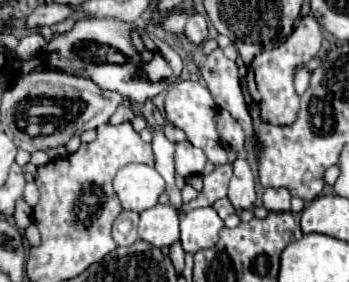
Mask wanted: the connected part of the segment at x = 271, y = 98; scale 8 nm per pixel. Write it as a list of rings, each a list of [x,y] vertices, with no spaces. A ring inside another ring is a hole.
[[[304,16],[304,18],[300,18],[298,26],[294,28],[294,32],[288,36],[288,40],[282,46],[254,56],[254,60],[250,64],[250,70],[252,70],[250,96],[260,106],[264,122],[284,126],[284,124],[292,124],[296,120],[298,96],[294,92],[294,72],[298,68],[302,68],[302,64],[306,64],[308,60],[316,58],[320,44],[322,44],[322,26],[318,24],[316,18]]]

